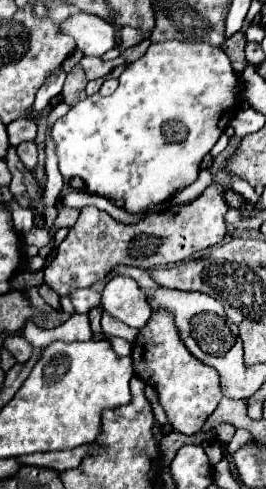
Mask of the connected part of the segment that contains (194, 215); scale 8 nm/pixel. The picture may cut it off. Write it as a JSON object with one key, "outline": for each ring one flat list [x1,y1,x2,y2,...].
{"outline":[[210,184,194,202,182,206,176,204,164,212,144,216,136,224,122,224,110,218,110,214,94,206,86,206,68,236,60,242,56,258,44,268,44,282,60,296,70,296,76,288,88,288,102,280,112,272,110,268,116,266,152,270,190,258,194,252,216,246,224,238,226,210,228,204,224,202,222,184]]}

